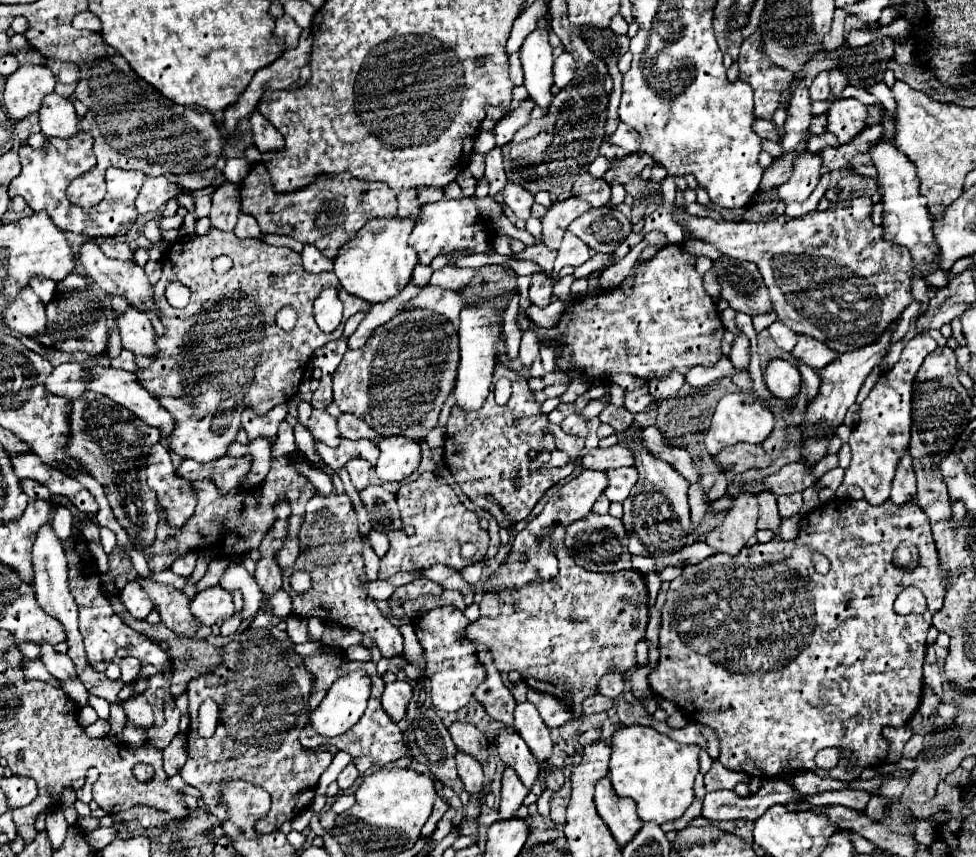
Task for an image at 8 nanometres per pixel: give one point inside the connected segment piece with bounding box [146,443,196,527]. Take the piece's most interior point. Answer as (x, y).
(175, 495)

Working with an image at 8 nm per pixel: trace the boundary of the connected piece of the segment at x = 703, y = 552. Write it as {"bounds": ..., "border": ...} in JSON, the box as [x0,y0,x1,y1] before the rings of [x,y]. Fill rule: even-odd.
{"bounds":[654,541,714,571],"border":[[[696,541],[692,545],[686,545],[674,553],[666,553],[666,555],[658,555],[654,557],[656,561],[656,571],[662,571],[668,565],[674,567],[684,567],[684,565],[692,565],[692,563],[700,563],[702,559],[710,557],[714,551],[708,549],[708,545],[704,541]]]}

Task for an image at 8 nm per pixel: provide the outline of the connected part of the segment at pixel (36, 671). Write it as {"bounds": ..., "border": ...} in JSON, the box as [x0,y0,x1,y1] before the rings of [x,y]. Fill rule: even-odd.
{"bounds":[22,659,61,689],"border":[[[24,659],[22,663],[24,663],[24,673],[30,679],[40,679],[40,681],[50,683],[58,689],[61,688],[59,680],[55,680],[40,659]]]}

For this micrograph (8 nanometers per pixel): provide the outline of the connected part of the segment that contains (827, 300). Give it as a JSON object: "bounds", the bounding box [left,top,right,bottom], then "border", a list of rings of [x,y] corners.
{"bounds":[672,197,912,353],"border":[[[856,197],[836,203],[836,209],[812,211],[804,217],[790,219],[780,217],[768,223],[744,223],[744,221],[714,221],[708,217],[690,215],[684,207],[672,207],[674,219],[682,225],[684,233],[694,239],[702,239],[714,245],[722,255],[752,261],[768,287],[772,307],[778,319],[794,333],[810,335],[830,349],[846,353],[874,343],[880,333],[900,317],[910,305],[910,281],[912,281],[912,255],[906,247],[898,247],[882,237],[882,227],[870,219],[870,197]]]}

